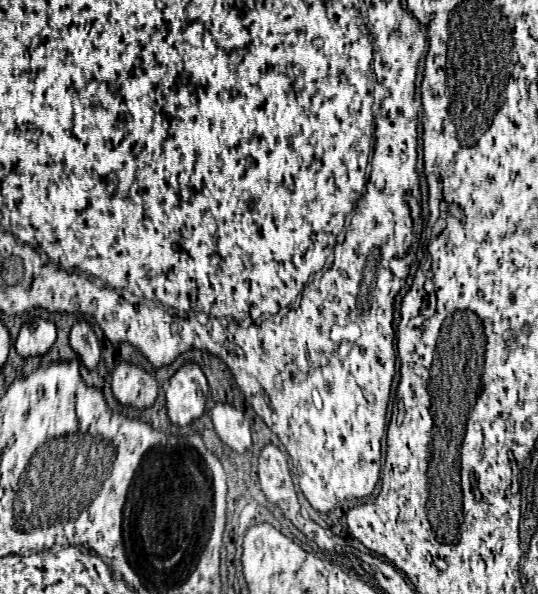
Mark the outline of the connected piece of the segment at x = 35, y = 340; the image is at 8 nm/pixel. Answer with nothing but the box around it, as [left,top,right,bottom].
[16,319,56,357]

